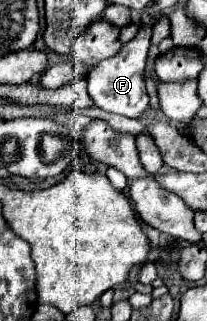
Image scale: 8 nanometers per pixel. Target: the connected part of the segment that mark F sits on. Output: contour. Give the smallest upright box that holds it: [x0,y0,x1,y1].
[88,27,152,119]

